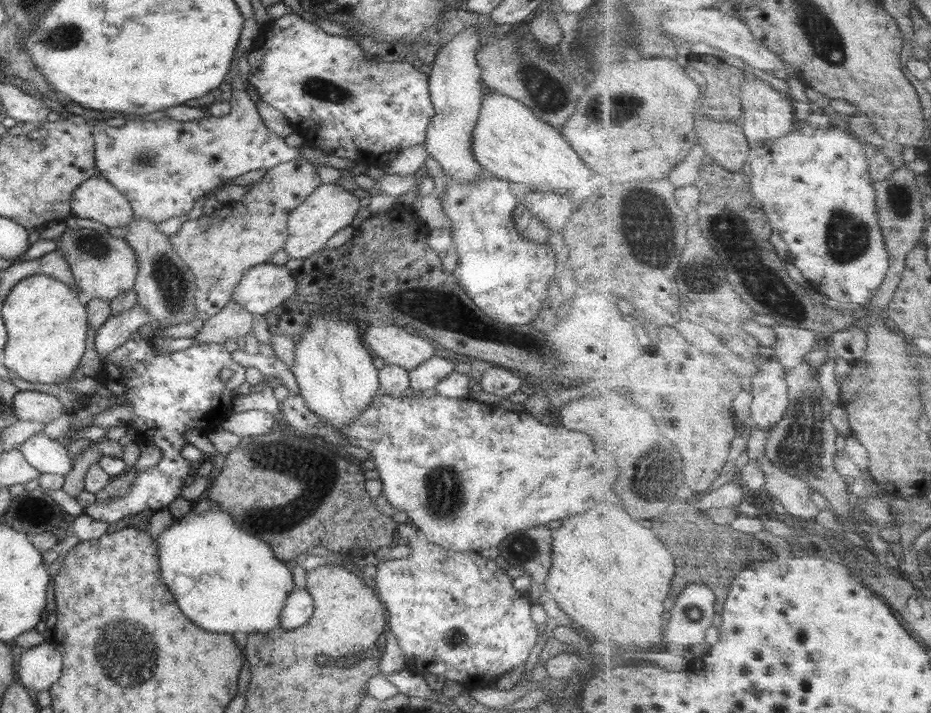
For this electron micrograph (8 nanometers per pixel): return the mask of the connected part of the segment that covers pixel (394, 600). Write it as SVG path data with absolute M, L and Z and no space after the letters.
M399 524L397 529L412 551L399 559L376 562L373 589L386 608L387 626L404 654L407 666L419 662L423 673L445 676L472 691L492 685L503 674L525 663L538 638L536 624L530 619L531 602L527 591L513 590L512 580L505 575L505 570L497 567L493 559L479 556L477 551L453 552L441 548L427 542L407 524Z

